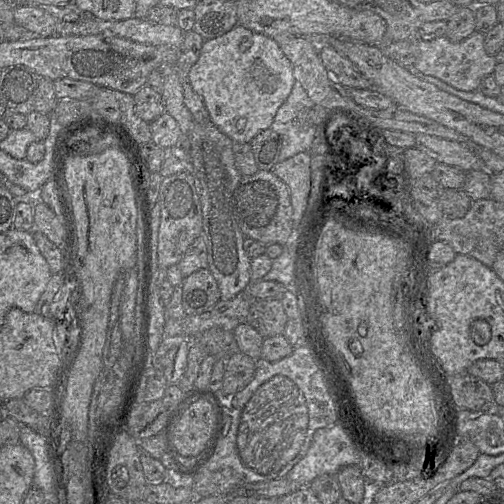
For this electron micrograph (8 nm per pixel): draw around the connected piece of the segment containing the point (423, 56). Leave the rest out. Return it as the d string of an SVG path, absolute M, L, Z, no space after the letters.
M474 31L460 42L452 42L447 36L432 40L415 39L418 56L413 67L421 73L440 79L457 90L478 90L482 79L493 74L496 66L494 56L487 54L484 49L484 35Z

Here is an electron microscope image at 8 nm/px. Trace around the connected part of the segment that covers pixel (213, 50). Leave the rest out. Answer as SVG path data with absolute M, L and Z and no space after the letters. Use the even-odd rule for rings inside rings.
M239 24L222 36L203 42L187 80L202 98L211 122L233 142L239 143L249 143L257 133L271 126L276 112L289 96L295 82L292 65L277 42L272 37L253 32Z

